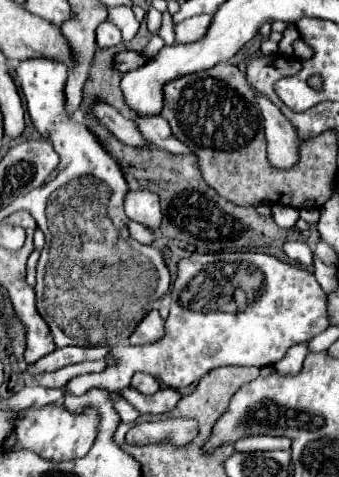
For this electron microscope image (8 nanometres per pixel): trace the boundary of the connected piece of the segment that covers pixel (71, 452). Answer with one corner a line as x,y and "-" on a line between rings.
61,404
43,406
43,408
29,408
25,410
23,418
17,422
17,438
19,446
33,450
35,454
43,456
45,460
71,460
85,456
95,440
97,434
97,416
95,412
85,412
83,416
73,416

